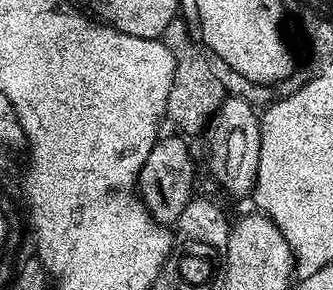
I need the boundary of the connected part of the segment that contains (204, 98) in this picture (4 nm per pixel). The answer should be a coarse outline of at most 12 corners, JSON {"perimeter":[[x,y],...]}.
{"perimeter":[[183,19],[162,40],[174,55],[167,120],[189,138],[226,94]]}

